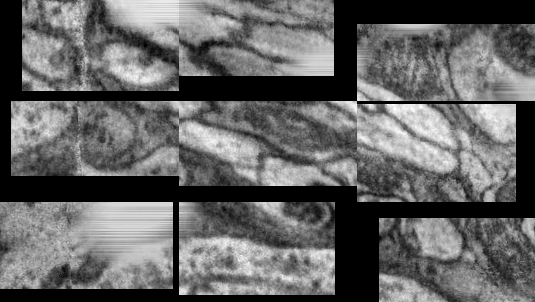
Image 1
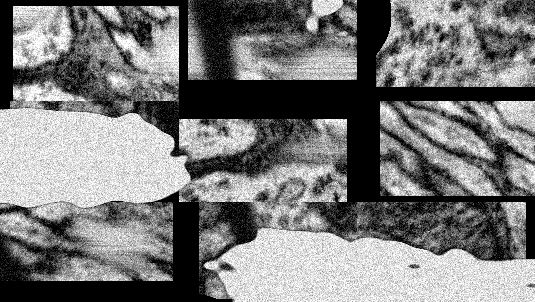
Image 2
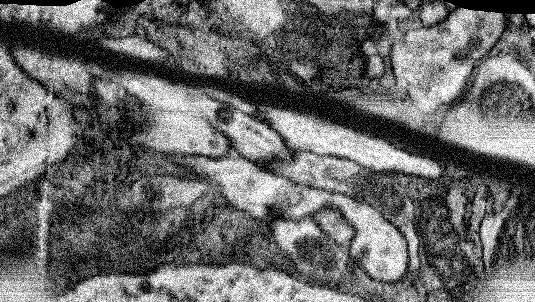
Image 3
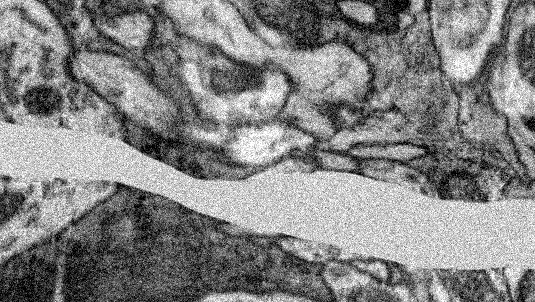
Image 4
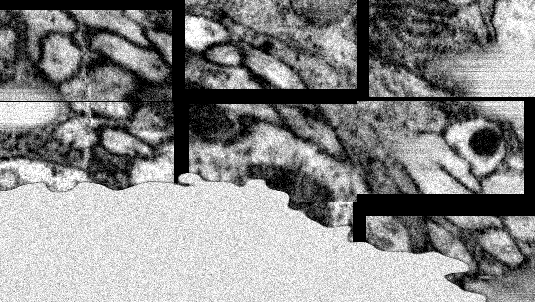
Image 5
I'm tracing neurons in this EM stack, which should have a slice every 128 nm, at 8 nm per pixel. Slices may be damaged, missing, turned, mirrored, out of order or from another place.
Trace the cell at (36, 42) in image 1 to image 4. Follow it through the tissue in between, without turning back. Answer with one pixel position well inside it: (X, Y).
(111, 76)

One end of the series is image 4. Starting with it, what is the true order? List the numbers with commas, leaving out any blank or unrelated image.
4, 3, 1, 2, 5

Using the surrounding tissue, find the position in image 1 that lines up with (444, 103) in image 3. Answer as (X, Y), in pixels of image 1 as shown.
(464, 49)

